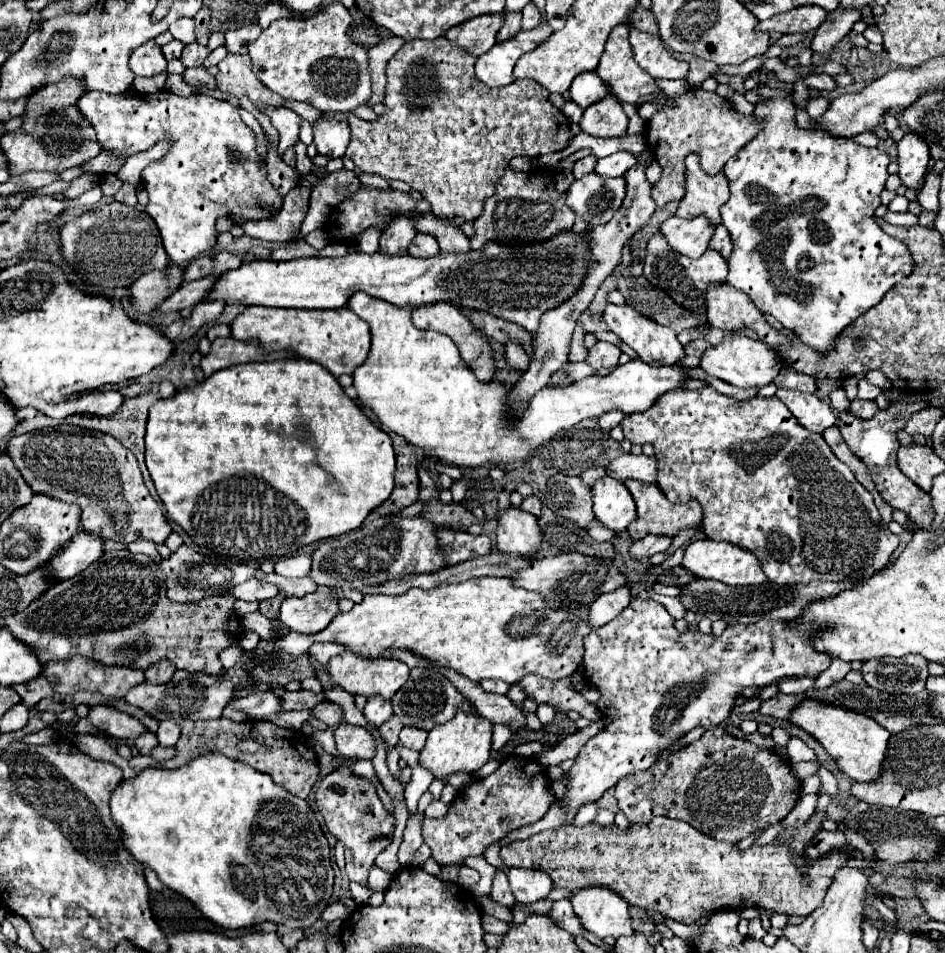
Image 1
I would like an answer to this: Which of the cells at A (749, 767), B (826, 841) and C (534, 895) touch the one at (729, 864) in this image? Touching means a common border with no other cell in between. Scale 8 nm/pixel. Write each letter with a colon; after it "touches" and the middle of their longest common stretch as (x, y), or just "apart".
A: touches (688, 824)
B: touches (824, 853)
C: touches (537, 869)

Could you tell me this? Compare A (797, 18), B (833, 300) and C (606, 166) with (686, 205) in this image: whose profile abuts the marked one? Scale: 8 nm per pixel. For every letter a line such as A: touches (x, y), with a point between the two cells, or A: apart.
A: apart
B: touches (728, 197)
C: apart

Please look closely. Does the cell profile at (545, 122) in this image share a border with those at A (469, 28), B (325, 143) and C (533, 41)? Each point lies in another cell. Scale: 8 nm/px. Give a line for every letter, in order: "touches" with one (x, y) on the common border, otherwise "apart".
A: touches (459, 46)
B: touches (349, 134)
C: touches (486, 84)

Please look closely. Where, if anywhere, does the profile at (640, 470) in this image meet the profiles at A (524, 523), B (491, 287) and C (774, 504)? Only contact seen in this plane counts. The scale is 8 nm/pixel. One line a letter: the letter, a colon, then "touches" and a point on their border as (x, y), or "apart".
A: apart
B: apart
C: touches (658, 467)

